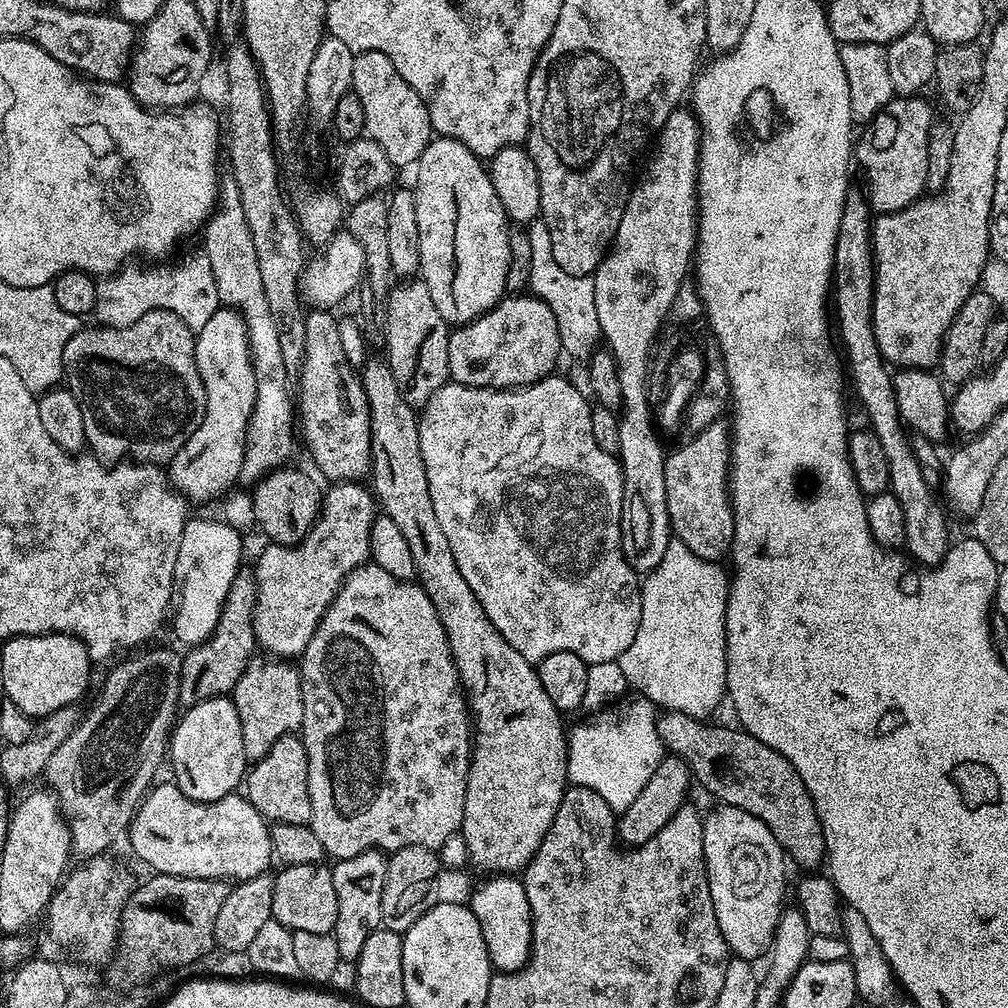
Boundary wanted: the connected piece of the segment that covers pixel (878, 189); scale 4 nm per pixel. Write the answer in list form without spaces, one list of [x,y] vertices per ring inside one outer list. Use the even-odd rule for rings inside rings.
[[[923,95],[896,96],[888,105],[868,121],[864,132],[859,133],[854,144],[854,160],[864,171],[864,180],[868,183],[866,195],[873,213],[897,212],[910,206],[925,195],[928,183],[928,131],[934,123],[932,108],[924,101]]]

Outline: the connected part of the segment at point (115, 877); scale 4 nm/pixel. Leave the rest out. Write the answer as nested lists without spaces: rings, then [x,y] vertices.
[[[112,854],[87,857],[63,877],[46,909],[48,936],[64,948],[72,948],[80,964],[96,968],[107,965],[120,938],[120,915],[132,897],[134,879]]]

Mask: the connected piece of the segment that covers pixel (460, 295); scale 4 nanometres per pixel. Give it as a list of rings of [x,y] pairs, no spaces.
[[[436,136],[428,145],[426,150],[422,150],[420,159],[414,165],[416,171],[416,184],[414,183],[414,195],[416,197],[416,209],[418,210],[418,246],[420,247],[420,270],[419,279],[426,282],[426,290],[430,290],[430,299],[434,301],[434,307],[438,314],[449,326],[459,326],[468,324],[472,320],[477,320],[484,312],[489,312],[497,302],[503,300],[506,295],[506,274],[510,270],[510,221],[502,210],[502,202],[498,202],[498,194],[494,194],[492,178],[487,167],[482,165],[481,157],[475,156],[462,142],[451,140],[445,136]]]

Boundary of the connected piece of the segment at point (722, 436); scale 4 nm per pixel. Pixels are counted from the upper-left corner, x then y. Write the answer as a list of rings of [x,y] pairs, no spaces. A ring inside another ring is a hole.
[[[723,419],[716,420],[702,434],[685,439],[681,448],[669,451],[664,457],[664,477],[666,478],[666,510],[675,539],[690,550],[697,558],[723,561],[732,551],[734,542],[734,514],[730,495],[730,428]]]

